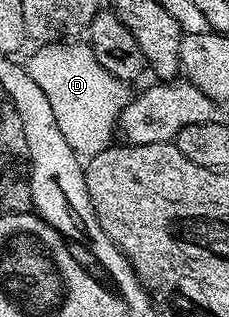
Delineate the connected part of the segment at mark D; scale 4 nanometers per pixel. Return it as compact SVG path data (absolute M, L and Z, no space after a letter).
M78 43L39 44L24 68L32 83L48 95L52 115L56 115L56 127L60 127L60 135L68 139L68 147L72 147L79 158L89 159L110 148L122 108L132 100L132 92L127 82L116 79L100 65L89 44L74 44Z

